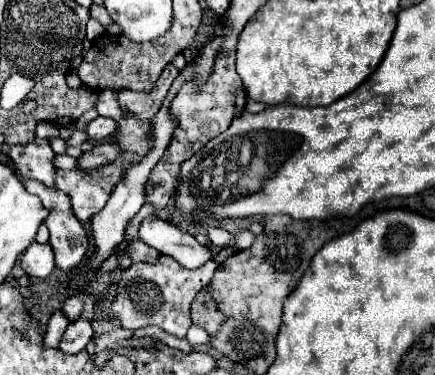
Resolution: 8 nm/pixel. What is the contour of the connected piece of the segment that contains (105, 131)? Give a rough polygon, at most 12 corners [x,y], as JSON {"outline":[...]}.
{"outline":[[97,117],[89,123],[87,135],[95,141],[115,133],[115,121]]}

